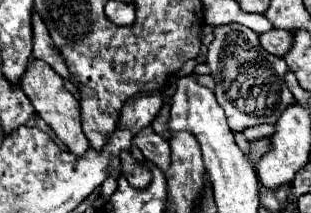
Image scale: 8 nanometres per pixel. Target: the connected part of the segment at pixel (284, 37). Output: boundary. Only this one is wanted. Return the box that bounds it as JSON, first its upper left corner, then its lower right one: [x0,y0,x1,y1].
[261,29,295,57]

